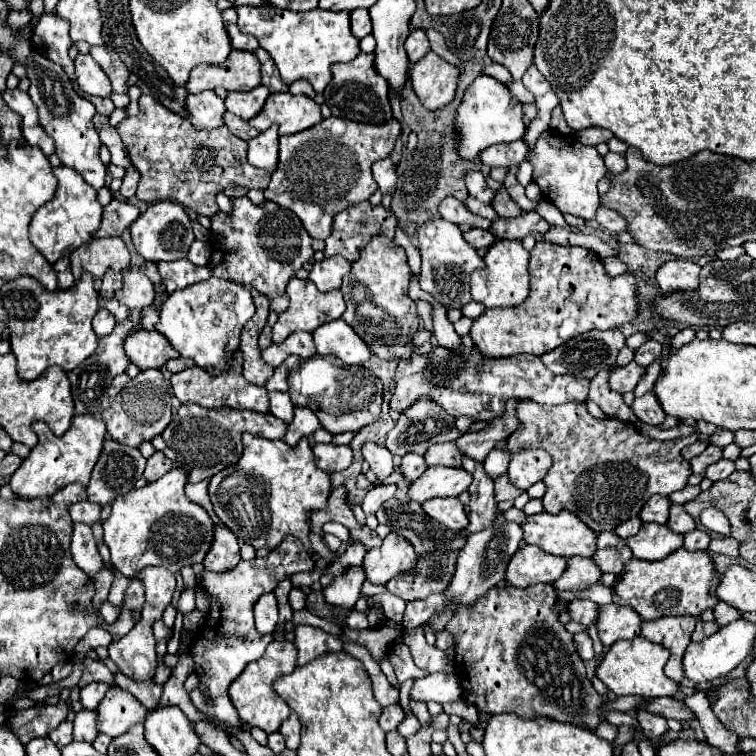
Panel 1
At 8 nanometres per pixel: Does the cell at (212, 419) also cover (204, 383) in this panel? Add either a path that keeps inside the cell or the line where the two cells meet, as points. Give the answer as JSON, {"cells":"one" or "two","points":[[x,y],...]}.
{"cells":"two","points":[[181,403],[188,404],[192,402],[206,409],[229,407],[268,413],[270,406],[268,392]]}

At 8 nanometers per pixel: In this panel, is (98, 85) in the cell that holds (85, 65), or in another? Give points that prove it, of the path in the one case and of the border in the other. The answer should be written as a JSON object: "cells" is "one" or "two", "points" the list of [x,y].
{"cells":"one","points":[[85,79]]}

